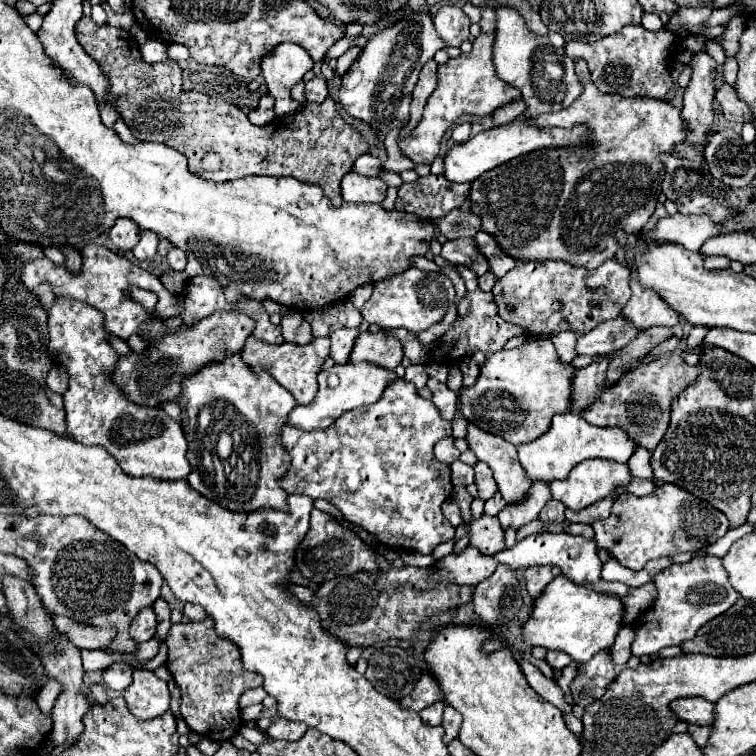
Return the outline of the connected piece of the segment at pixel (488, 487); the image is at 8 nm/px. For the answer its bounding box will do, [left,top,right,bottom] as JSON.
[473,462,497,500]

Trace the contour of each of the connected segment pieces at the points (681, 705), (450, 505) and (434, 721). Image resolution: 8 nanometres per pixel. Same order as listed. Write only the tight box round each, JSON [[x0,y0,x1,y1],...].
[[671,698,715,726],[443,498,463,526],[419,702,445,726]]

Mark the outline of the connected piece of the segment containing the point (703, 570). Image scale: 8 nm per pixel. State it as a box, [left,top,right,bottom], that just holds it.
[631,556,739,658]

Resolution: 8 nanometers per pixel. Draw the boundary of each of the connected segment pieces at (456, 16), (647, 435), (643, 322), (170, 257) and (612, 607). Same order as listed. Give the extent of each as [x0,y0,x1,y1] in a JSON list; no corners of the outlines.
[[433,4,469,46],[583,354,701,452],[623,272,679,330],[167,248,187,270],[523,574,625,662]]

